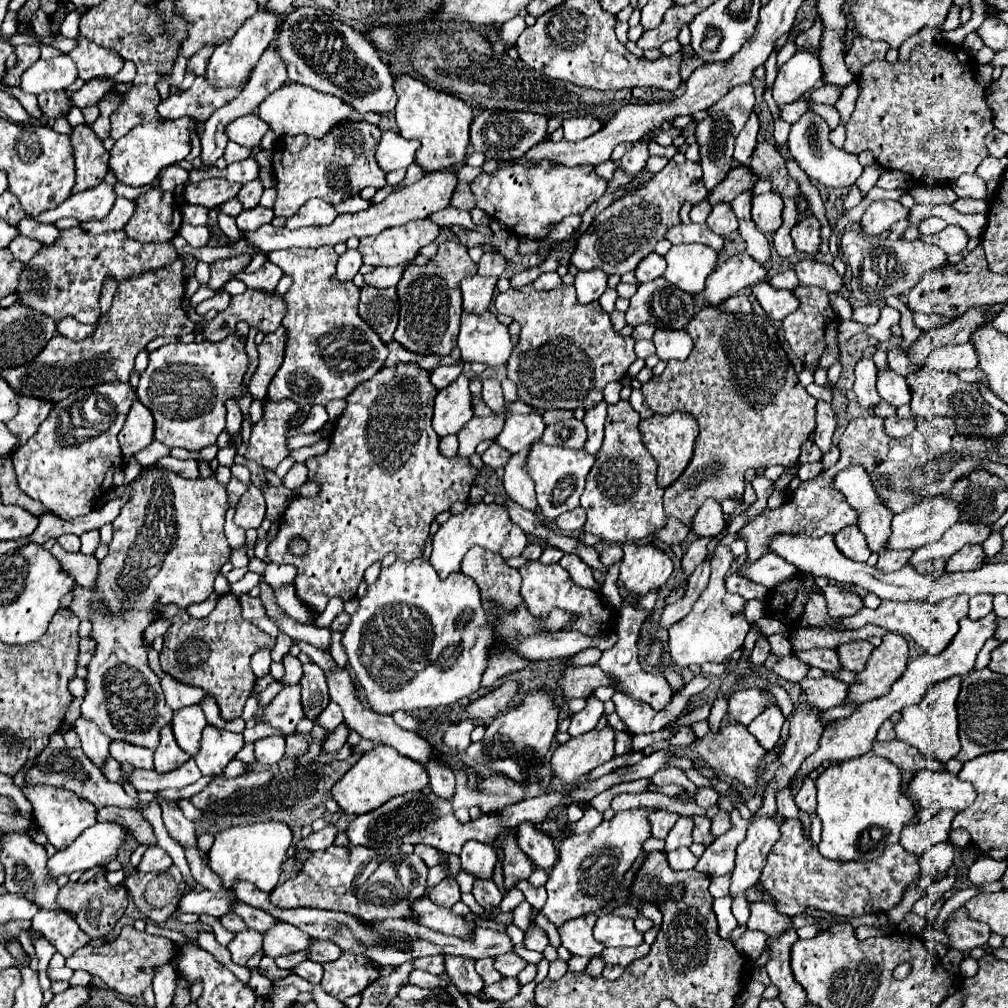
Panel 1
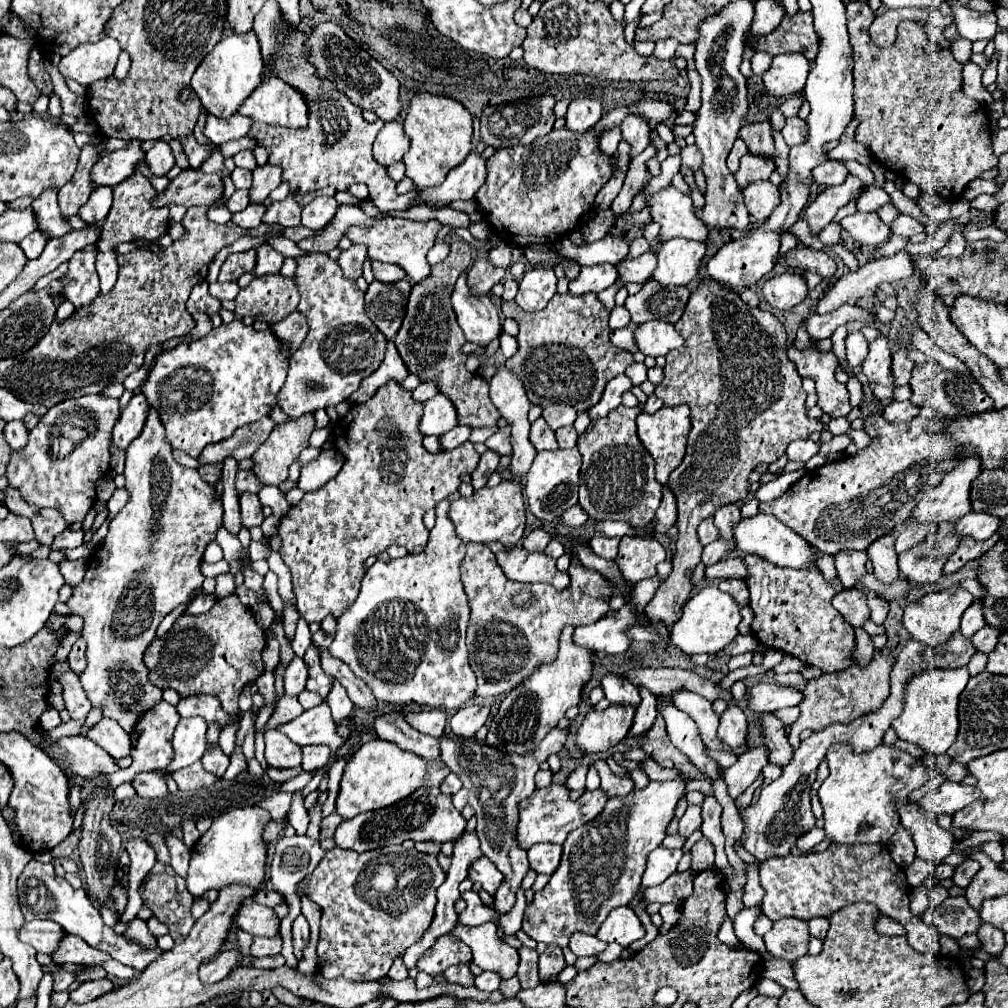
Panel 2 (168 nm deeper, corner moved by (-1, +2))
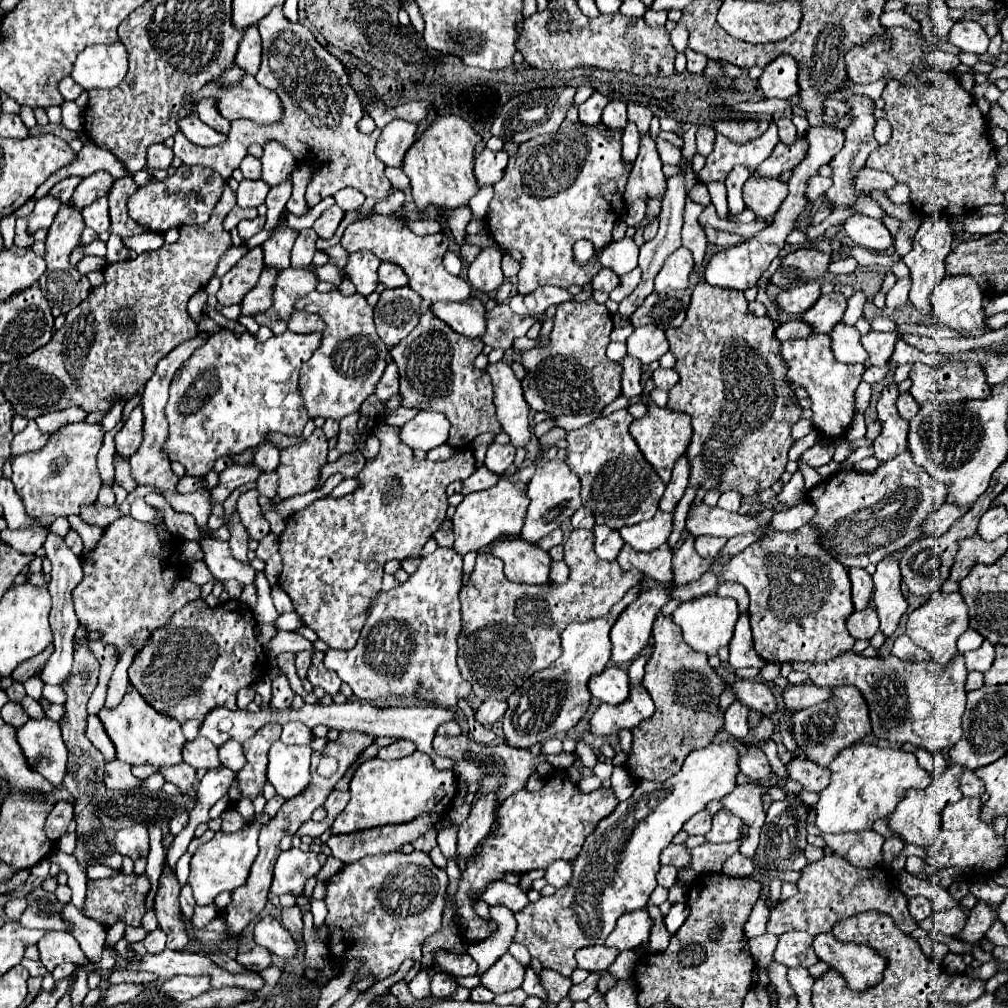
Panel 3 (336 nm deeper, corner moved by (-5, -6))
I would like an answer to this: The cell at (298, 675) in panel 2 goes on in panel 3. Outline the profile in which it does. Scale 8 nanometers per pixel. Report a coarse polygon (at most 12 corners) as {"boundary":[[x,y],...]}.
{"boundary":[[313,651],[297,653],[295,665],[301,679],[305,679],[311,665]]}

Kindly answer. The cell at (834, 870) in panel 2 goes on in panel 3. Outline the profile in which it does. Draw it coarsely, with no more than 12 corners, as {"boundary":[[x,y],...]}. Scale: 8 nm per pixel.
{"boundary":[[827,855],[801,871],[797,895],[771,909],[767,933],[815,937],[865,911],[918,924],[885,869]]}

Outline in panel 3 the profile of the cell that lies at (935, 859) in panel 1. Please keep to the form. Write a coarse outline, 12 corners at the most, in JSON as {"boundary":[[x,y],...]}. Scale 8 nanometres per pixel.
{"boundary":[[949,763],[927,789],[909,789],[889,817],[907,843],[931,845],[941,811],[963,797]]}

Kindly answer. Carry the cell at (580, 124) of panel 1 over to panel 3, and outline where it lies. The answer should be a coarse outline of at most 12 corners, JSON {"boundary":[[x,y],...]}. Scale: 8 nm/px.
{"boundary":[[595,91],[579,105],[579,121],[597,125],[609,99]]}

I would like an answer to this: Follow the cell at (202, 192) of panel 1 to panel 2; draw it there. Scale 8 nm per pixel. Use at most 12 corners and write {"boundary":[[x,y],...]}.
{"boundary":[[185,169],[153,201],[211,207],[223,195],[223,179]]}

